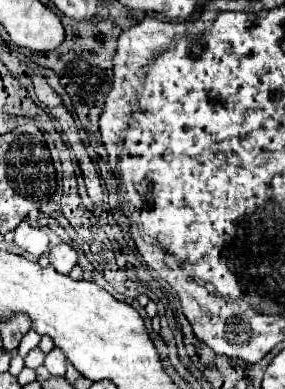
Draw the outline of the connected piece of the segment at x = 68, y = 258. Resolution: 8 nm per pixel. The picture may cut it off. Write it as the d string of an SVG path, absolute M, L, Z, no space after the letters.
M68 244L54 246L48 256L50 256L50 264L62 274L68 274L72 270L72 266L78 262L78 254Z

